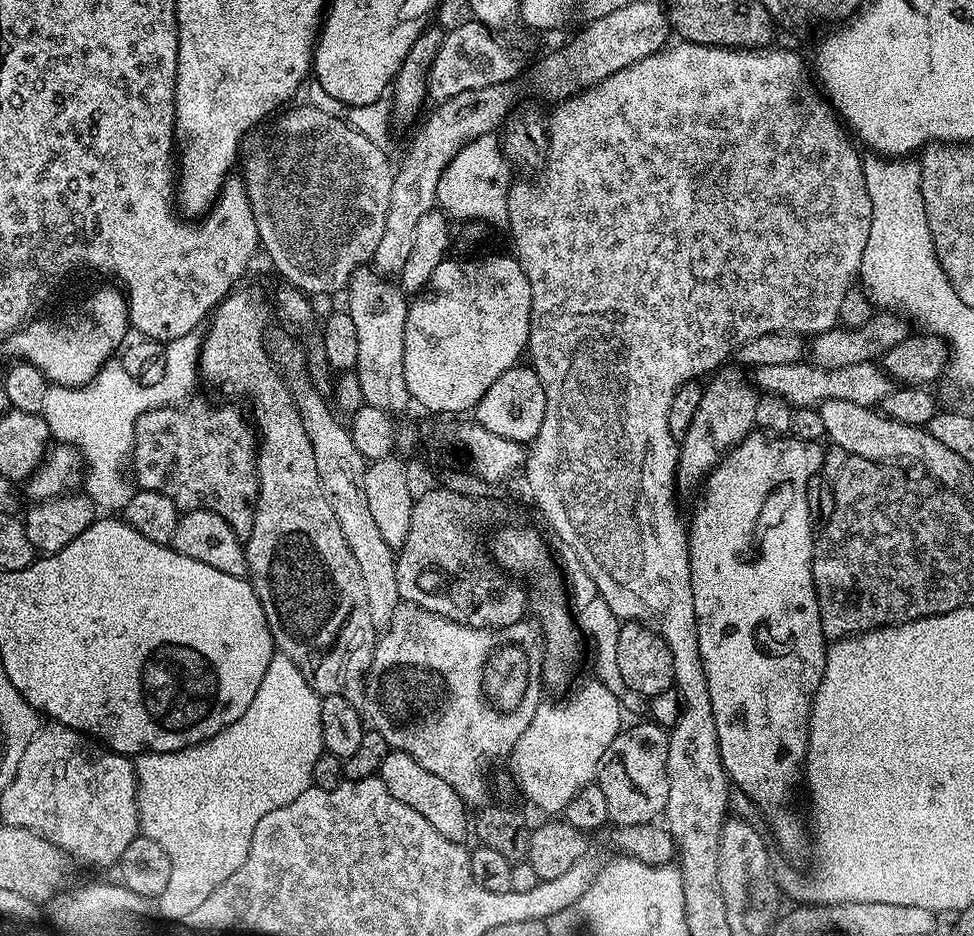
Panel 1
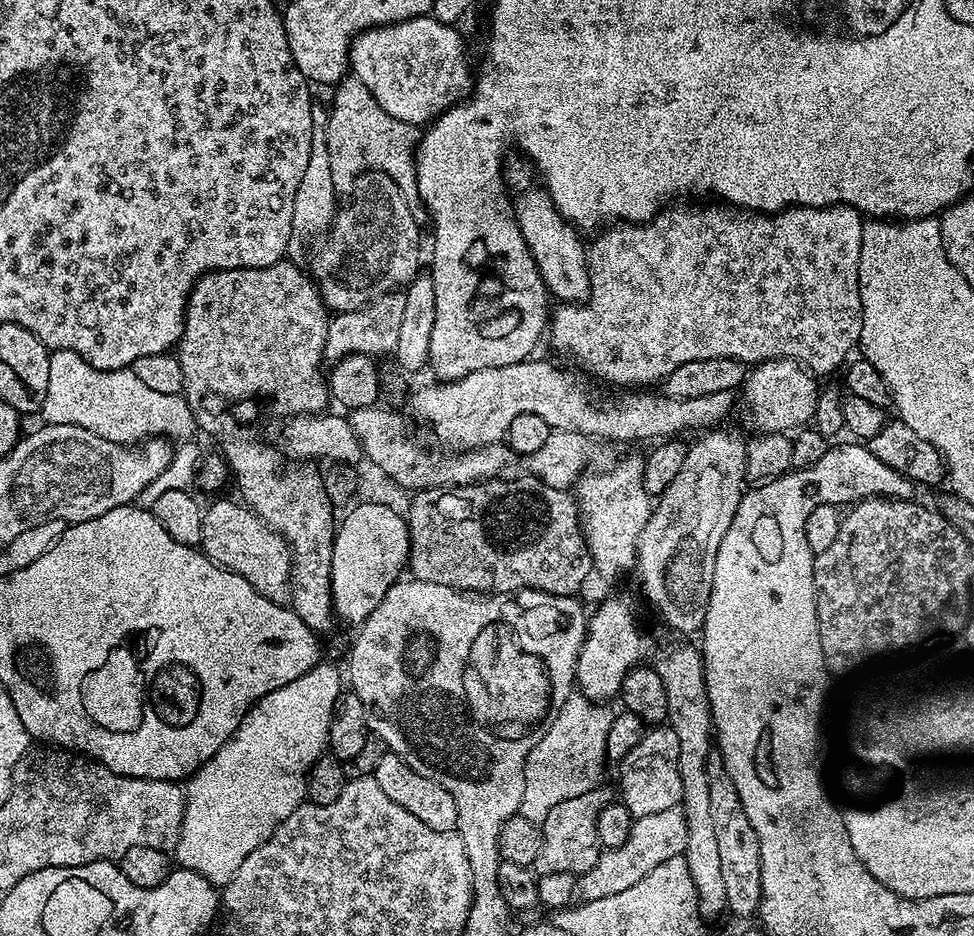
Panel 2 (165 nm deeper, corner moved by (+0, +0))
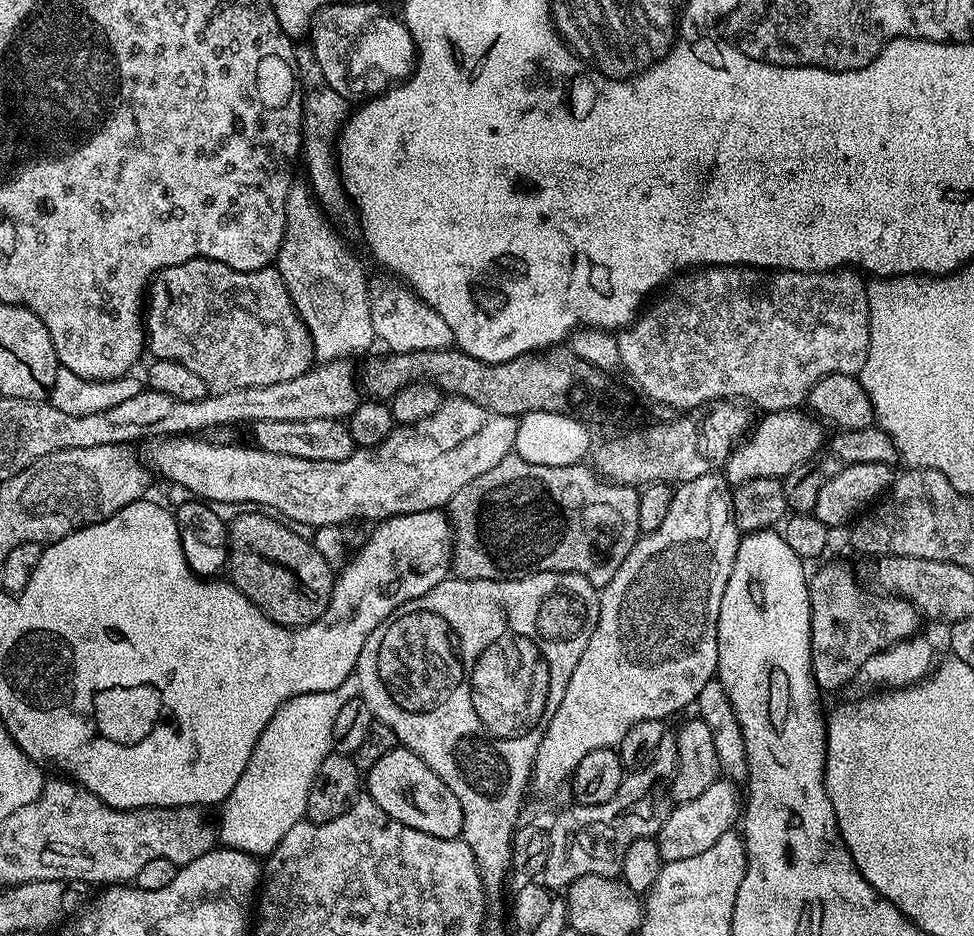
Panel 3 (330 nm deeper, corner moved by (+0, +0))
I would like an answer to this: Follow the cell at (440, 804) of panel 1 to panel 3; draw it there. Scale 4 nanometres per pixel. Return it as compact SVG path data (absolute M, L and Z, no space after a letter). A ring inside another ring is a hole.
M397 746L386 754L377 764L366 773L367 795L390 818L402 822L406 826L414 826L414 830L422 830L426 834L434 834L434 838L455 840L463 833L462 806L458 798L454 798L454 790L418 758L410 749Z

